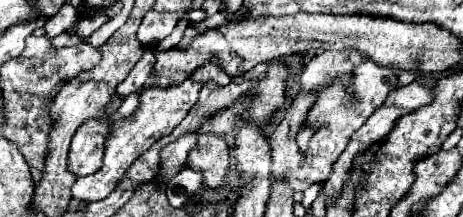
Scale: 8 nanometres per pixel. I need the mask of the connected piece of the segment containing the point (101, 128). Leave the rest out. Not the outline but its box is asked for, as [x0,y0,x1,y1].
[68,95,122,177]

